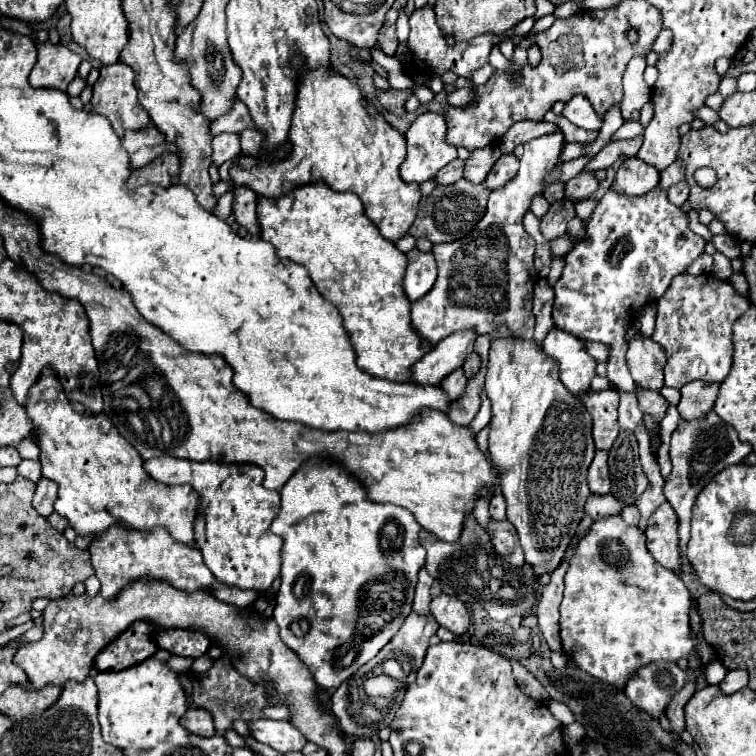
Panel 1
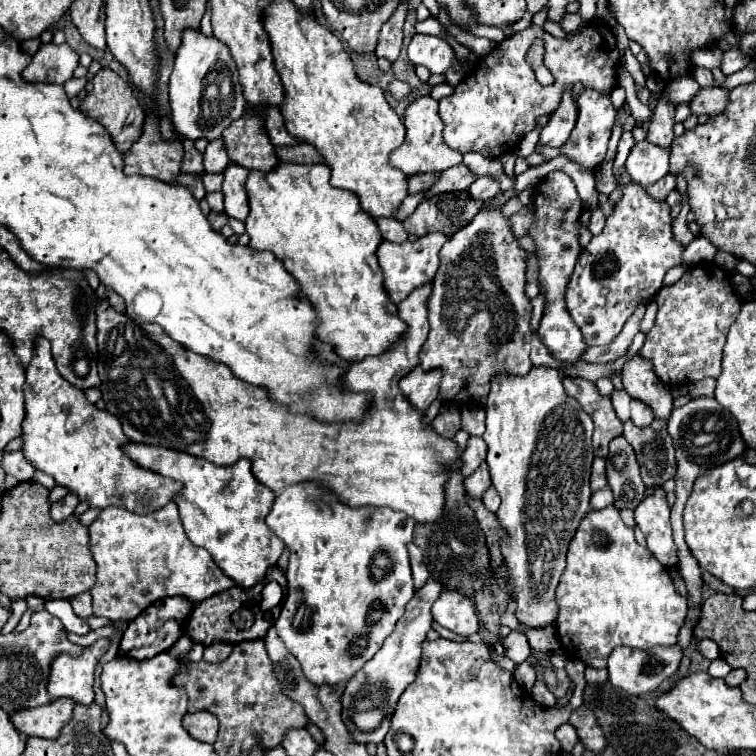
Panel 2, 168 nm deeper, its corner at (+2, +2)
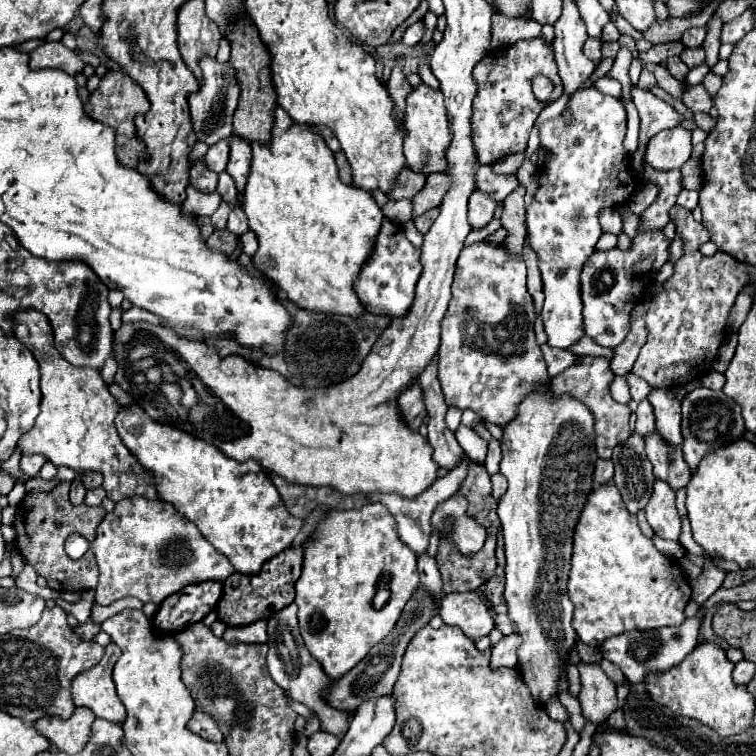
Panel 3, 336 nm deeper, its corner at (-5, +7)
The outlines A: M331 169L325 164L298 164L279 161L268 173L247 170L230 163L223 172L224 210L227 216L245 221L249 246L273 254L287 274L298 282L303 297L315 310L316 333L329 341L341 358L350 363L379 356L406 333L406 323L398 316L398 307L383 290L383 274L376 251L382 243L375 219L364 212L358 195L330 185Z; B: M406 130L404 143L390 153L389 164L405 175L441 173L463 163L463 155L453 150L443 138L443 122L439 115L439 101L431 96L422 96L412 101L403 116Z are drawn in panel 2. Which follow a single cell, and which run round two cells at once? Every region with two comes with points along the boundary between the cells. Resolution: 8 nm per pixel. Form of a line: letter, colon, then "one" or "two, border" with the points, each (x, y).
A: two, border (249, 171), (244, 184), (248, 202), (248, 212), (245, 220)
B: one

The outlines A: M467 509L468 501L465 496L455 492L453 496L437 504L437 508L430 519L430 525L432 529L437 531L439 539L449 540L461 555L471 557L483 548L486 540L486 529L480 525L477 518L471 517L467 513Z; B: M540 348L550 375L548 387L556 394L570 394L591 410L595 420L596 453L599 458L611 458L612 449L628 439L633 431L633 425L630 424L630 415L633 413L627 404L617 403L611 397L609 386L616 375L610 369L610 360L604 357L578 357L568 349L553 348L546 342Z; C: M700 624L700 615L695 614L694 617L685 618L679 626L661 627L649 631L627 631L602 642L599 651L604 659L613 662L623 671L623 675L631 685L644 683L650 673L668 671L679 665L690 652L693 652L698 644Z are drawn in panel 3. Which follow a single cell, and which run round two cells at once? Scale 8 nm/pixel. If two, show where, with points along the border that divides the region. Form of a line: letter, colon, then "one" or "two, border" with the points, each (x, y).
A: one
B: two, border (578, 357), (568, 368), (550, 378)
C: one

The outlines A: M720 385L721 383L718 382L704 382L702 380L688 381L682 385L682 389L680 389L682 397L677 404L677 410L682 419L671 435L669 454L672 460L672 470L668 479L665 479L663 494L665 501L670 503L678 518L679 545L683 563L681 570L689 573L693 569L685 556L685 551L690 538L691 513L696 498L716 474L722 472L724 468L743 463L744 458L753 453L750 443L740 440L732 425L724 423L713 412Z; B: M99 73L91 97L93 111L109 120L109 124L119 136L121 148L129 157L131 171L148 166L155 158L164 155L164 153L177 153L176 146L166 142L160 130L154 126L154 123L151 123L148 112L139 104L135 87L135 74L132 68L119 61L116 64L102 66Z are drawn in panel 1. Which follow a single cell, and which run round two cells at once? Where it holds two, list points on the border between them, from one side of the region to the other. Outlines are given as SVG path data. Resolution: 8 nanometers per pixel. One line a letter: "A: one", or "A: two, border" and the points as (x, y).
A: two, border (712, 411), (710, 410), (702, 418), (682, 419)
B: two, border (150, 123), (139, 129), (127, 129), (119, 137)

